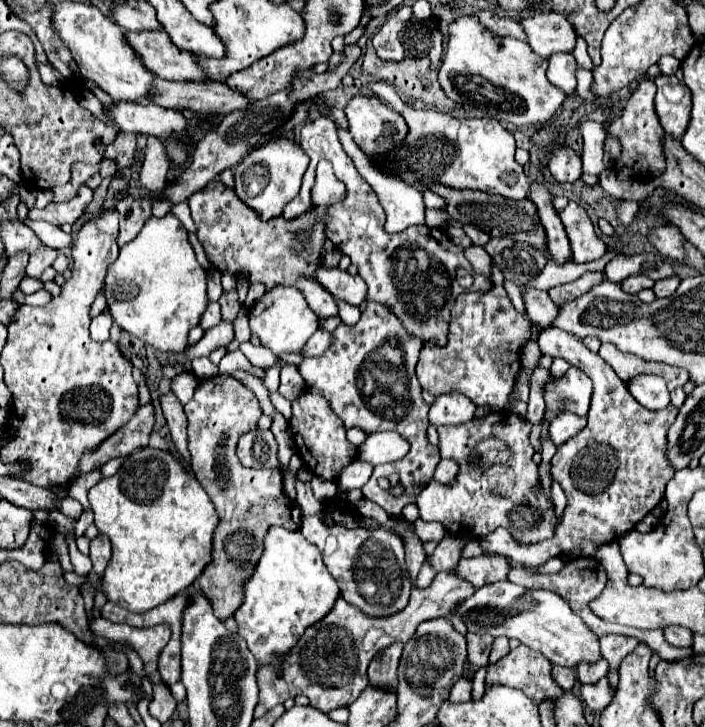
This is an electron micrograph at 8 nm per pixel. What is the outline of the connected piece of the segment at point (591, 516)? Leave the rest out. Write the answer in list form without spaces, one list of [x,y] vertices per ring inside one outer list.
[[[553,326],[543,328],[537,344],[541,354],[551,358],[561,356],[581,368],[593,380],[593,398],[587,426],[559,446],[551,460],[551,474],[567,496],[567,508],[555,530],[555,538],[539,544],[519,544],[509,530],[499,527],[480,542],[484,552],[509,556],[527,568],[539,568],[547,560],[579,548],[581,556],[591,558],[597,546],[613,542],[633,530],[635,524],[663,500],[665,484],[675,474],[665,458],[665,436],[677,418],[675,406],[669,404],[659,412],[643,408],[603,358],[589,352],[581,338],[565,330]]]

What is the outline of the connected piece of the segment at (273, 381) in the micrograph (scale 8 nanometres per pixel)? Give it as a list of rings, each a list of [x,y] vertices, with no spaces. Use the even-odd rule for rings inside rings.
[[[275,364],[266,370],[266,376],[263,379],[263,383],[270,392],[278,390],[280,383],[280,371],[281,365]]]

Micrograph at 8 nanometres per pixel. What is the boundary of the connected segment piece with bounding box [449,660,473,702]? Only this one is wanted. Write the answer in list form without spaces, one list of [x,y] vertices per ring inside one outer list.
[[[465,660],[465,670],[463,670],[461,678],[453,684],[451,694],[449,694],[449,700],[453,700],[453,702],[471,700],[471,684],[473,684],[473,678],[469,676],[469,668],[471,668],[471,662]]]

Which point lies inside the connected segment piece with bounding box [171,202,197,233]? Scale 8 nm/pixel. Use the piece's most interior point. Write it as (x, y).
(181, 211)

